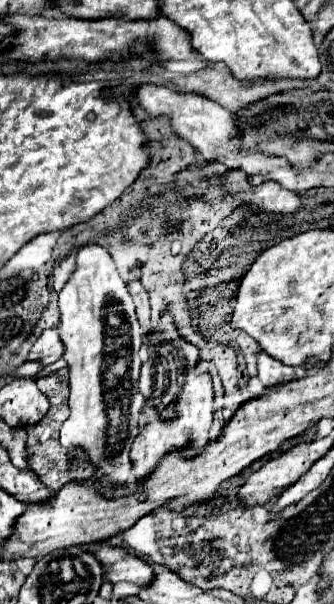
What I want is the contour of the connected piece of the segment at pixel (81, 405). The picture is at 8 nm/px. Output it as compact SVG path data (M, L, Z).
M87 243L77 249L75 271L59 293L59 309L59 335L65 345L63 357L71 373L71 415L61 427L61 445L87 451L89 461L103 471L107 487L101 491L111 497L111 485L129 481L129 451L137 435L137 419L143 405L143 395L137 389L143 329L137 321L131 293L119 277L107 247Z

